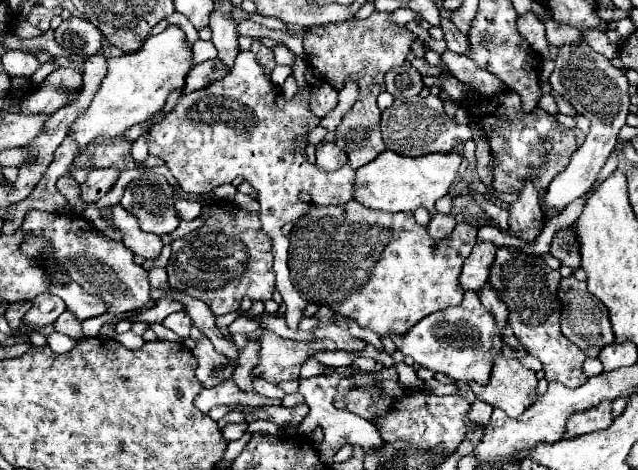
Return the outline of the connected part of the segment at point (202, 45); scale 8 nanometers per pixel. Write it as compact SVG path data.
M199 39L199 41L193 43L193 61L195 63L201 63L201 61L213 59L213 57L217 57L217 49L211 41L201 41Z

